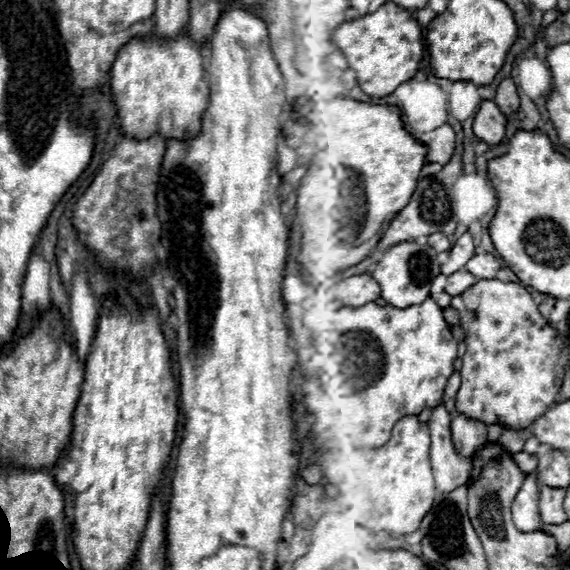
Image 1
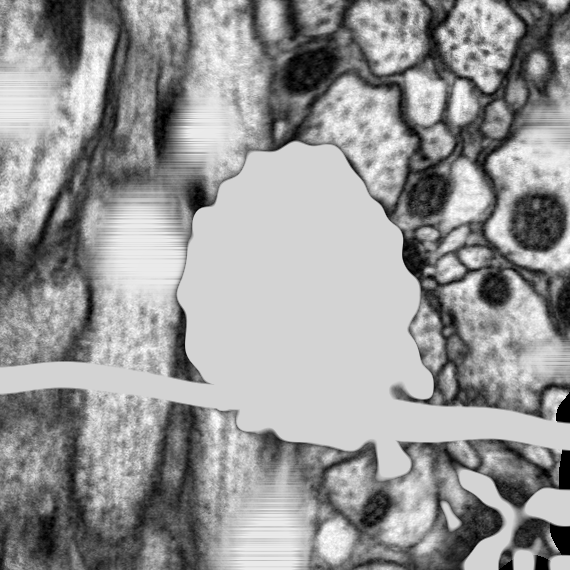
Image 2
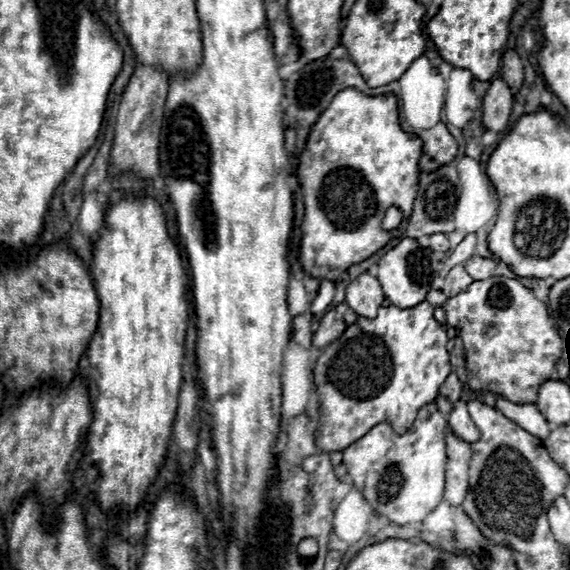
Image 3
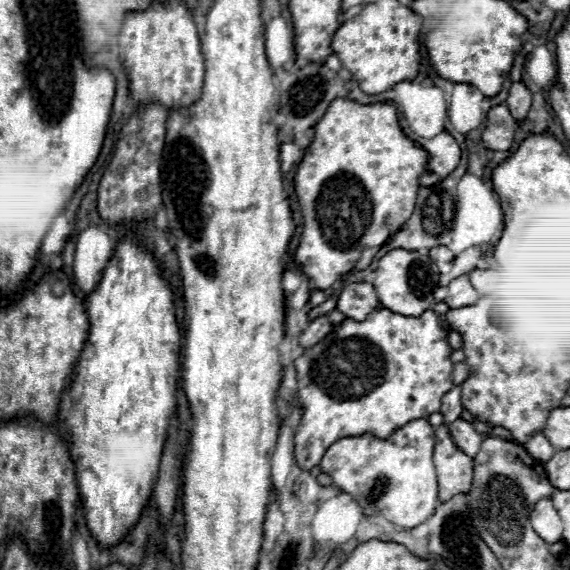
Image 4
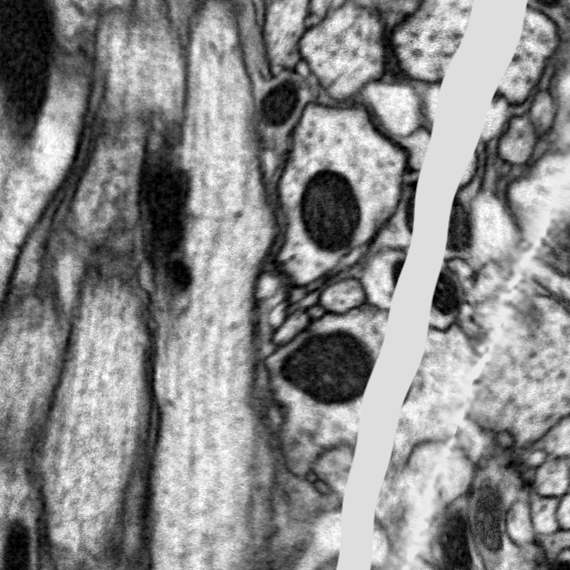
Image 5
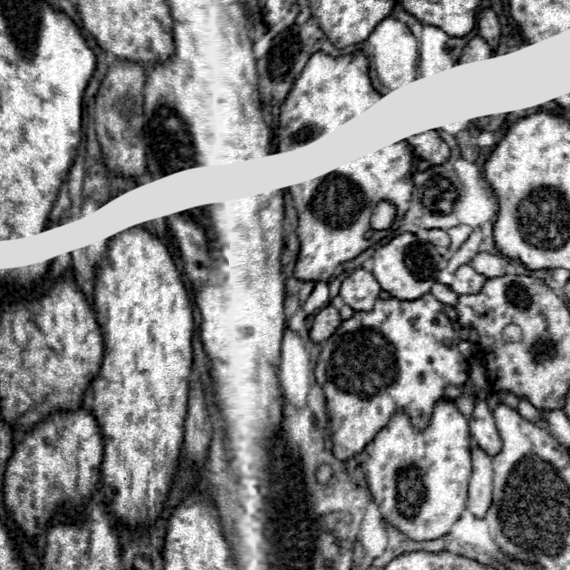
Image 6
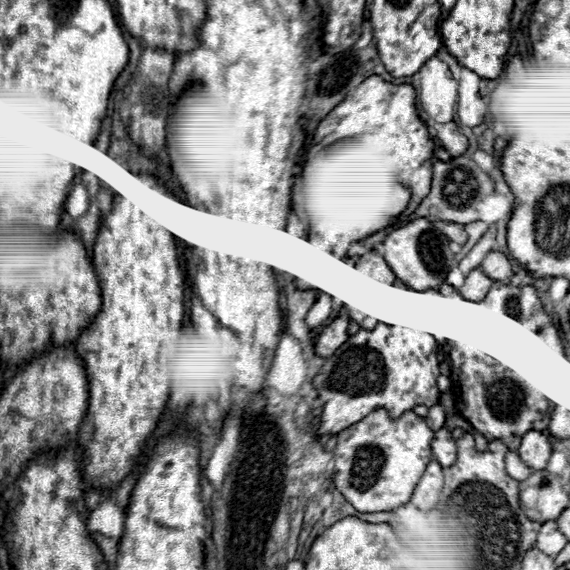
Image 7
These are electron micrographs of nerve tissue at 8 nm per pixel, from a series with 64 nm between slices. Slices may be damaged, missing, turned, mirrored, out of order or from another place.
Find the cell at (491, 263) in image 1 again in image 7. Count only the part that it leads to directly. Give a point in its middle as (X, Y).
(499, 269)

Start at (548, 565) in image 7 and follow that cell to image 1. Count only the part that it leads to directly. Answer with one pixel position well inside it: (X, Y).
(525, 508)

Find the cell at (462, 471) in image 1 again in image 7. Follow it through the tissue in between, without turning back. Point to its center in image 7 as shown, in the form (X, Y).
(427, 495)

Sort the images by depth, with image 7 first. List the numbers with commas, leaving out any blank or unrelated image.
7, 6, 3, 2, 4, 5, 1

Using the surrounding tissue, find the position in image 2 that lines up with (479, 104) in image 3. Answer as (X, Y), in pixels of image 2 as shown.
(481, 112)

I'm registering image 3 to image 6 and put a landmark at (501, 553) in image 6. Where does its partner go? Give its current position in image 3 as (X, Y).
(474, 540)

